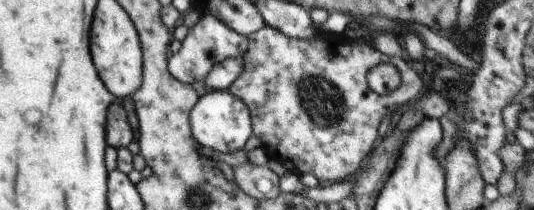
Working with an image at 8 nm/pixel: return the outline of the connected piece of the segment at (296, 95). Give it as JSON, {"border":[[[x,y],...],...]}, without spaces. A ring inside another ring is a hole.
{"border":[[[264,25],[260,30],[247,36],[249,46],[247,50],[242,54],[244,56],[244,70],[242,74],[236,78],[236,80],[230,85],[228,91],[232,96],[240,98],[242,102],[250,110],[253,134],[256,138],[260,138],[265,147],[267,156],[272,160],[278,160],[289,170],[292,170],[298,175],[301,174],[314,174],[320,182],[342,182],[346,180],[352,180],[355,175],[360,171],[365,161],[368,159],[369,154],[373,150],[373,147],[379,142],[378,128],[382,120],[388,114],[394,114],[396,110],[408,102],[417,100],[424,94],[424,87],[420,71],[417,67],[401,57],[386,55],[374,48],[373,44],[357,45],[356,42],[348,40],[348,37],[342,36],[342,34],[326,33],[324,29],[320,28],[315,36],[312,38],[300,39],[286,36],[284,33],[272,28],[272,26]],[[382,63],[390,63],[396,66],[398,72],[400,72],[401,80],[400,86],[390,92],[390,94],[376,94],[373,90],[370,90],[368,84],[368,71],[372,70],[373,66],[380,66]]]}

